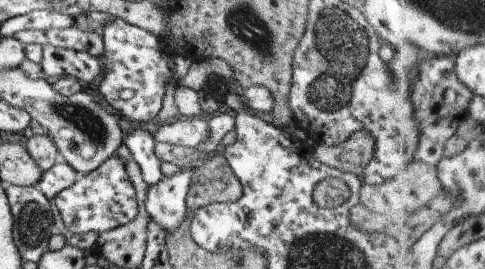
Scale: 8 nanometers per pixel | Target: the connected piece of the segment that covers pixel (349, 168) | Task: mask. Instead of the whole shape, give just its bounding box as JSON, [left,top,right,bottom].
[314,131,374,179]

